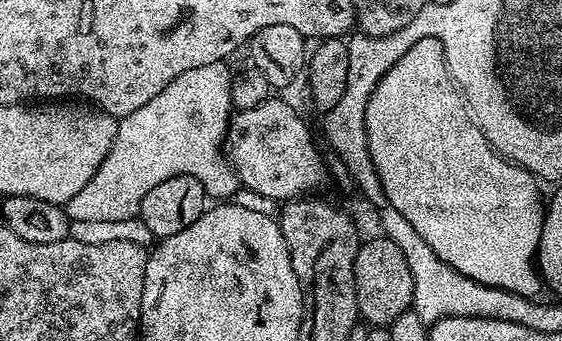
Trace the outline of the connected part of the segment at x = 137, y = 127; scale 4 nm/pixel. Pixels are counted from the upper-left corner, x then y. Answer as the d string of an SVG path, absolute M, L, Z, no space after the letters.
M226 62L203 64L200 68L188 68L181 76L176 76L160 96L152 96L144 108L136 108L128 117L118 123L116 140L112 140L112 148L108 148L108 156L104 156L104 164L96 168L96 176L72 196L64 204L66 215L71 222L76 220L128 220L139 217L144 196L156 188L156 184L164 184L164 180L172 180L172 176L191 174L204 184L207 195L214 200L230 200L240 190L238 173L226 157L224 143L226 132L230 129L232 107L229 90L232 75Z

